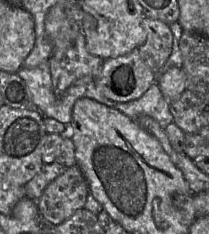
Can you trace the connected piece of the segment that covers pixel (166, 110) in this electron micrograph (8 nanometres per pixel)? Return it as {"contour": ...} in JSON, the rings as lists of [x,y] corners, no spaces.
{"contour":[[[153,83],[138,99],[116,102],[116,109],[135,120],[138,116],[148,115],[155,119],[164,129],[174,122],[170,103],[163,96],[158,84]]]}

